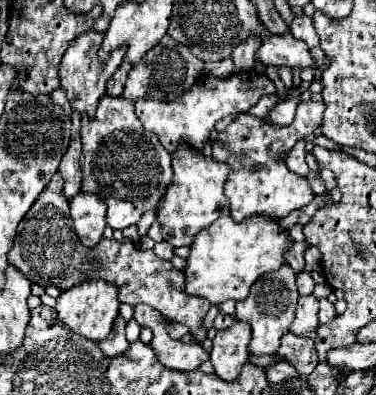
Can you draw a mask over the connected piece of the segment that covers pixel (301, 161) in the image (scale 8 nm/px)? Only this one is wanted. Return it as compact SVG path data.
M306 139L298 141L298 143L290 149L290 153L288 153L288 157L286 157L284 161L286 161L286 165L288 165L290 171L294 171L294 173L306 177L306 175L310 173L310 167L308 167L308 163L306 163Z

